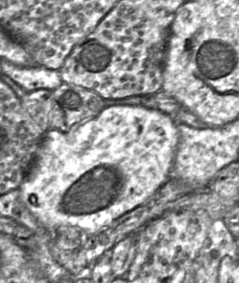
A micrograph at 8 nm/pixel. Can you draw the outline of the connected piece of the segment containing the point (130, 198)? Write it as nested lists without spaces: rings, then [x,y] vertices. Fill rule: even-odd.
[[[140,105],[106,106],[97,116],[73,125],[67,132],[50,128],[44,134],[34,161],[18,187],[20,198],[47,230],[72,226],[92,236],[145,203],[165,184],[171,177],[178,142],[177,123],[172,116]]]

